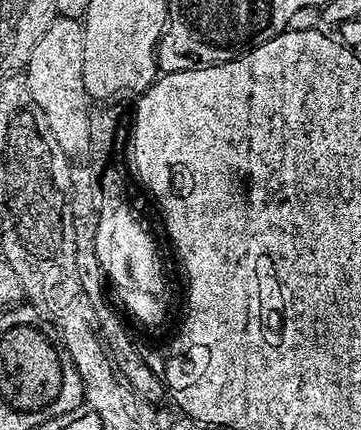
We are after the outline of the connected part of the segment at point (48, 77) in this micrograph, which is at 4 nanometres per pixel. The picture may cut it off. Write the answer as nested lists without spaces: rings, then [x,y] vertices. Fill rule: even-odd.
[[[64,16],[55,19],[49,30],[41,34],[37,46],[33,46],[25,75],[29,94],[33,94],[33,102],[41,106],[41,114],[45,114],[49,130],[53,130],[53,138],[57,138],[57,146],[61,146],[68,158],[86,158],[93,101],[85,90],[85,34],[82,23]]]

